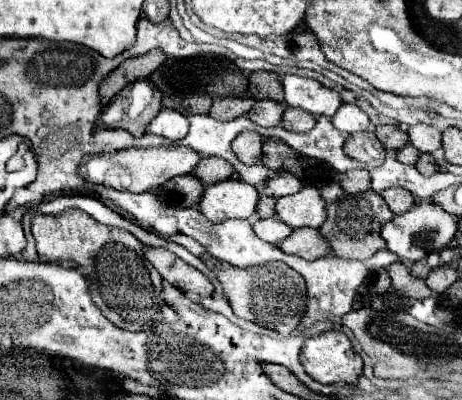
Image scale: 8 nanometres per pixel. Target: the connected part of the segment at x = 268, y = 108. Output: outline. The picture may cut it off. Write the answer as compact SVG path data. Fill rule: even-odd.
M259 100L249 112L249 118L259 124L259 126L279 126L283 118L285 106L281 102L271 102L271 100Z

